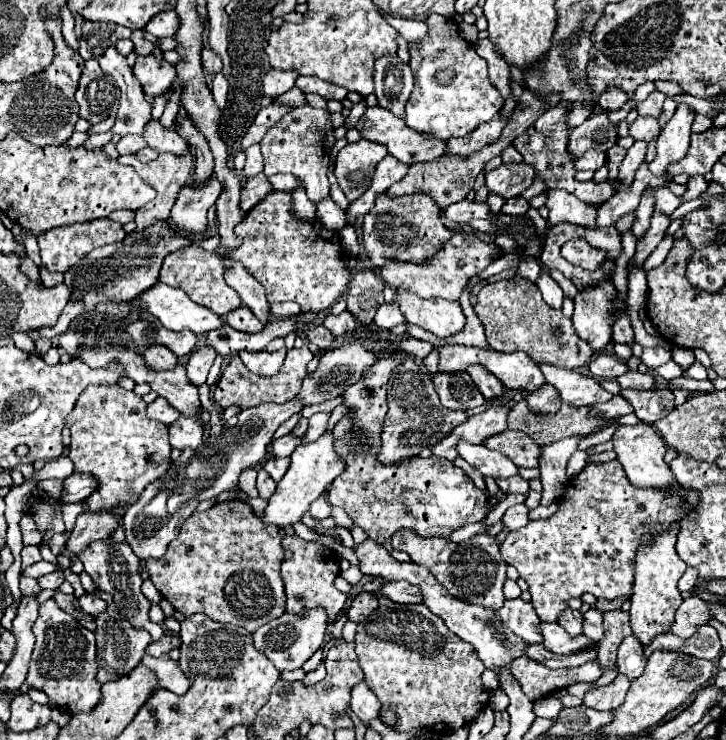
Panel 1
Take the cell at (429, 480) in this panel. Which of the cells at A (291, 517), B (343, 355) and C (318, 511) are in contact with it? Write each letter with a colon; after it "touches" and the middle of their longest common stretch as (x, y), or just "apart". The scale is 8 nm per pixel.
A: touches (338, 474)
B: touches (360, 376)
C: touches (328, 500)

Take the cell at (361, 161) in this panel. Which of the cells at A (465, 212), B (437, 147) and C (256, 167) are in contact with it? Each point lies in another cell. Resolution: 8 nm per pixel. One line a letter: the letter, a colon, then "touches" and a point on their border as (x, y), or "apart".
A: apart
B: touches (377, 142)
C: apart

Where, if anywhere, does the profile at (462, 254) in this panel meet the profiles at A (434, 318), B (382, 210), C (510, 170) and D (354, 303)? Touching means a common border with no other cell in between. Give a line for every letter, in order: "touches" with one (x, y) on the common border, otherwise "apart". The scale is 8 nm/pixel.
A: touches (426, 298)
B: touches (421, 261)
C: apart
D: touches (380, 277)

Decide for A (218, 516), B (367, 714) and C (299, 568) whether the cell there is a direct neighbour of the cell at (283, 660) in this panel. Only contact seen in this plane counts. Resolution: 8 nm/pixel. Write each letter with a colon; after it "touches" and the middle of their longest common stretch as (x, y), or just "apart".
A: touches (268, 621)
B: apart
C: touches (312, 609)

